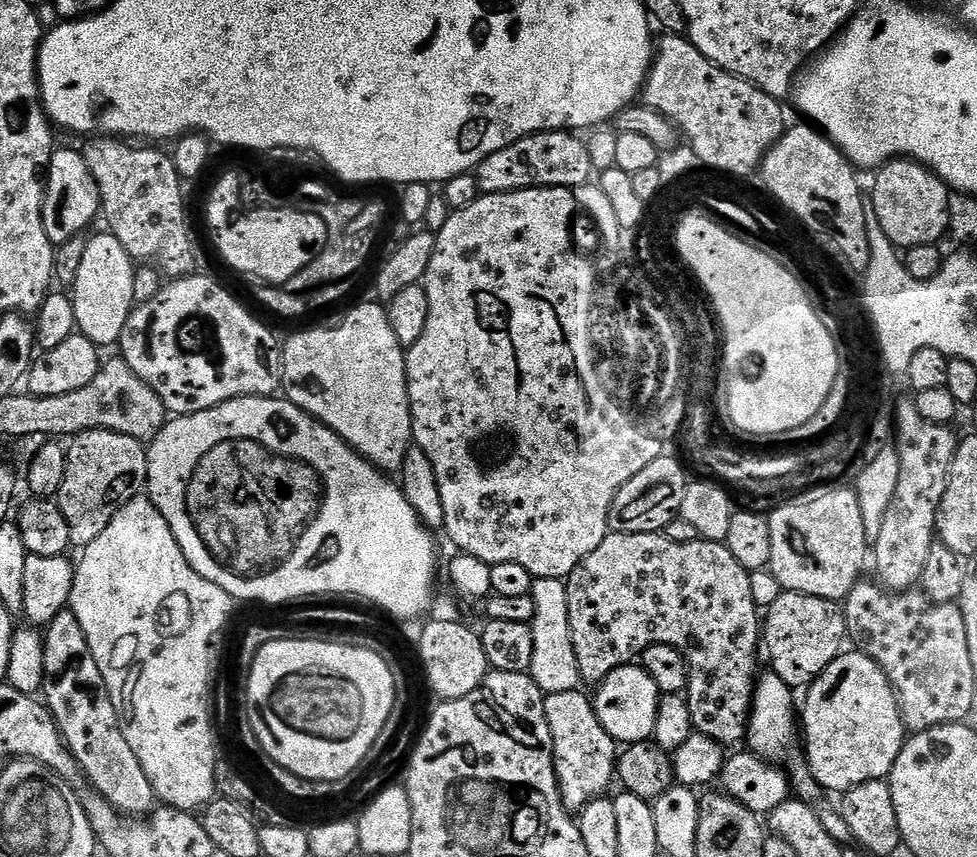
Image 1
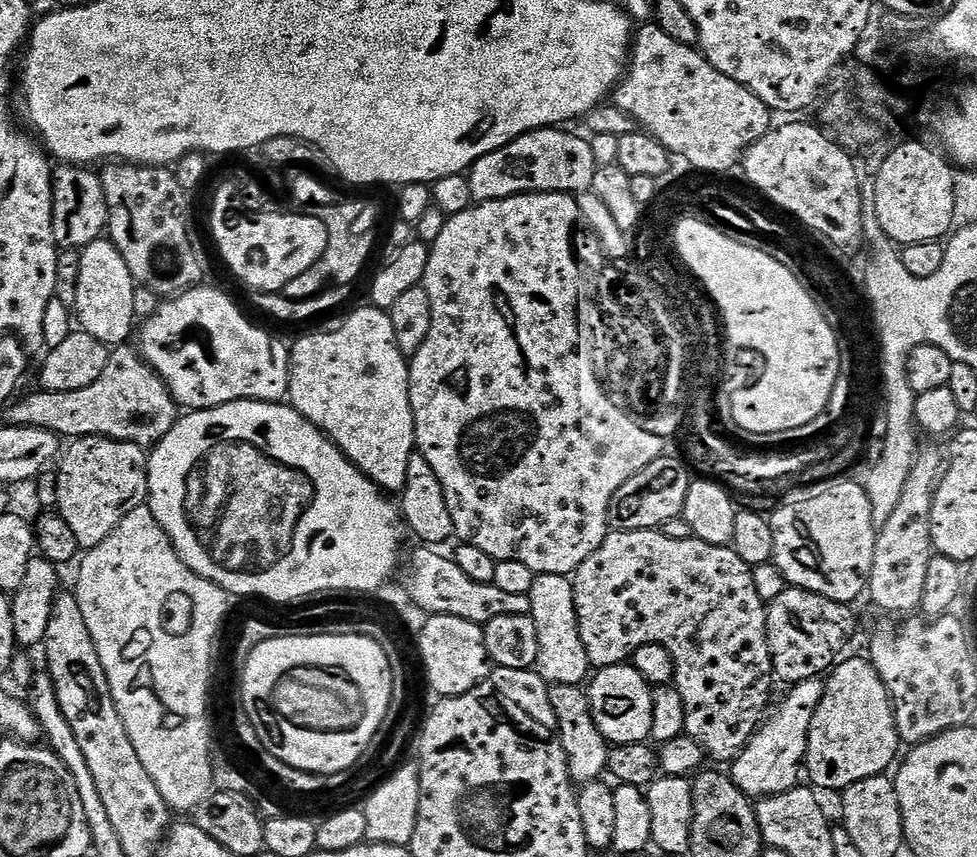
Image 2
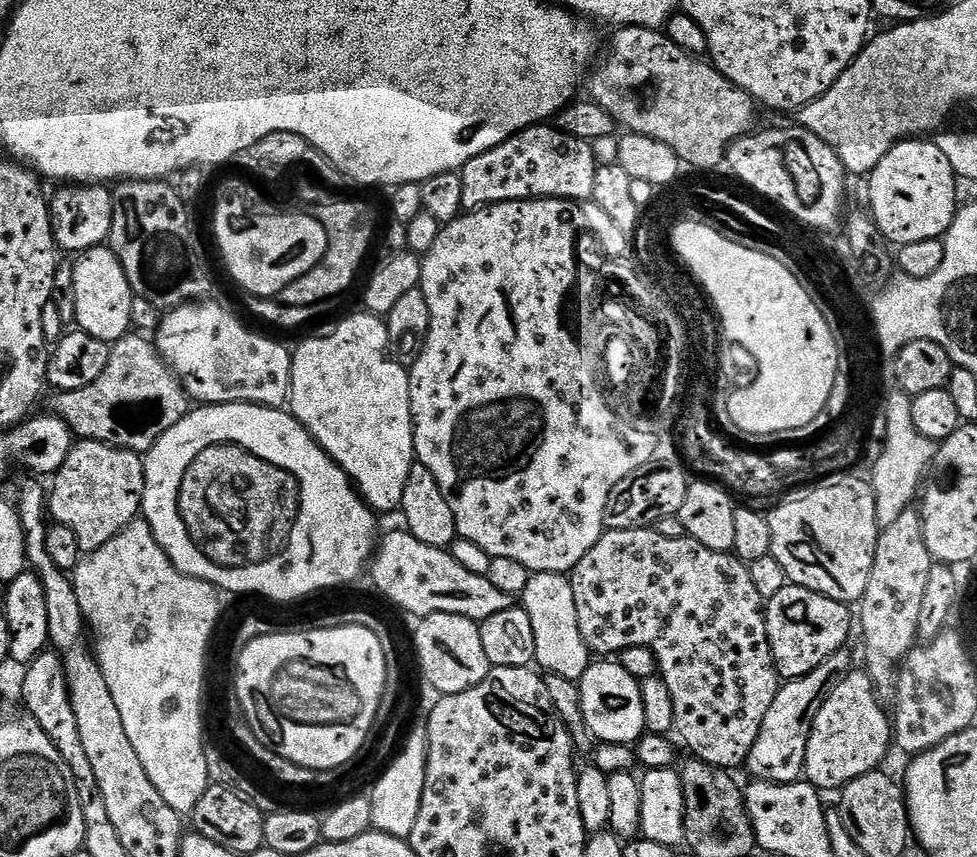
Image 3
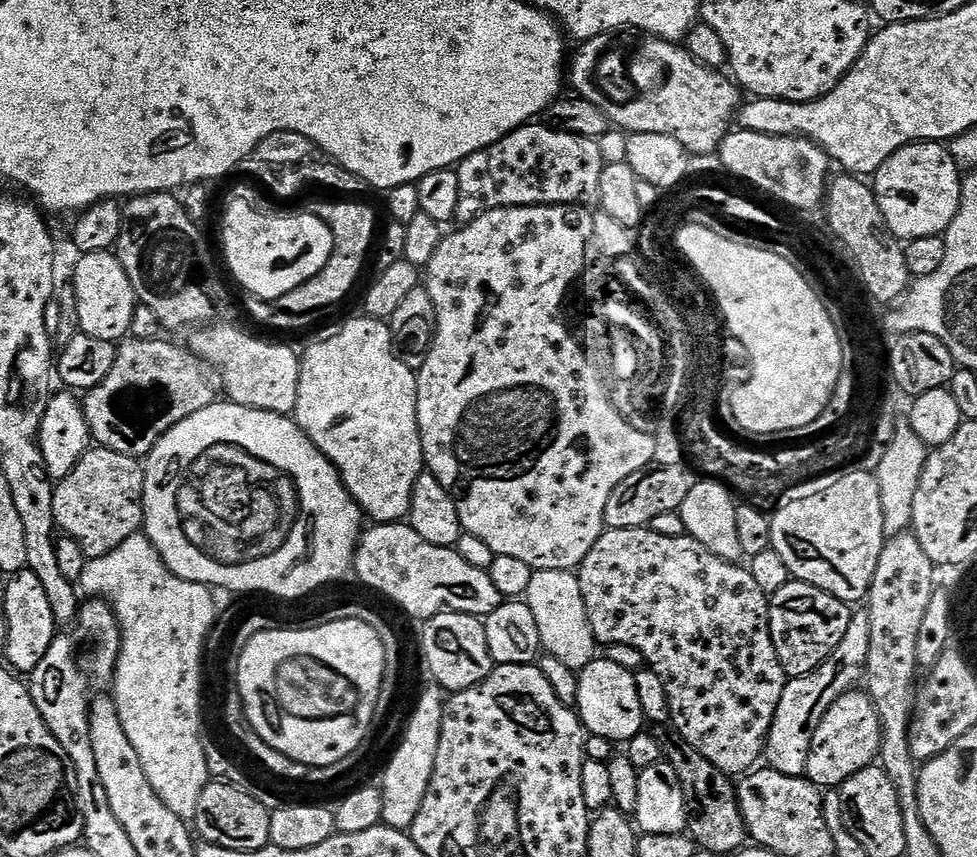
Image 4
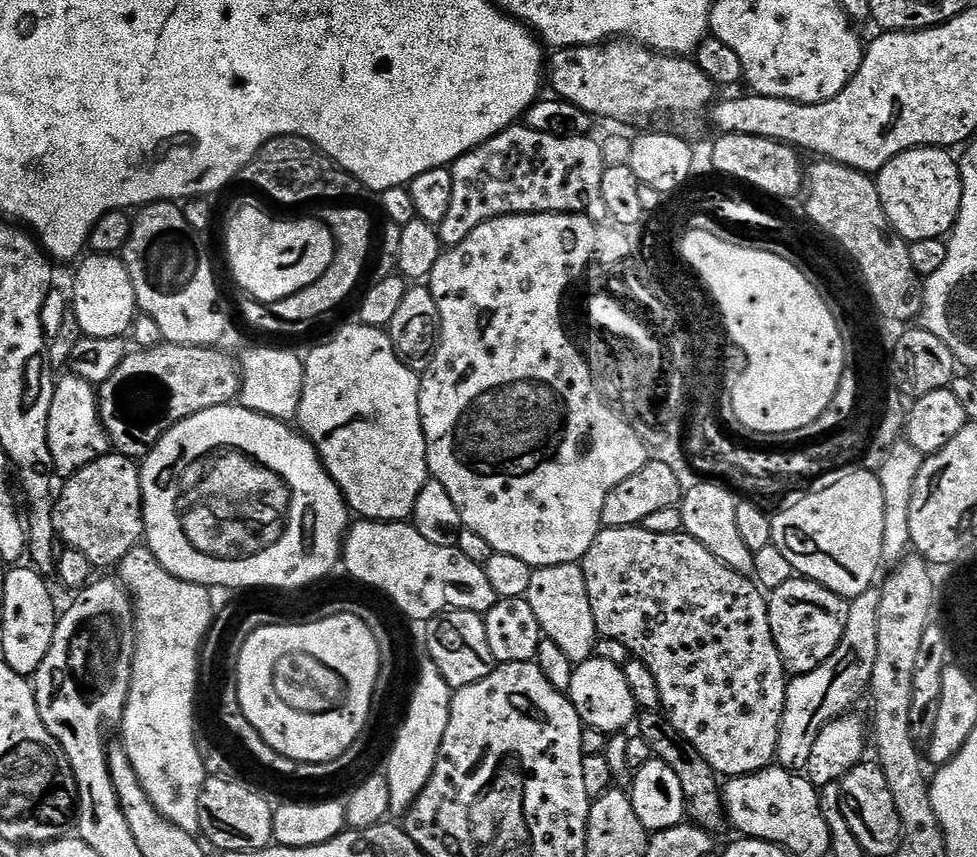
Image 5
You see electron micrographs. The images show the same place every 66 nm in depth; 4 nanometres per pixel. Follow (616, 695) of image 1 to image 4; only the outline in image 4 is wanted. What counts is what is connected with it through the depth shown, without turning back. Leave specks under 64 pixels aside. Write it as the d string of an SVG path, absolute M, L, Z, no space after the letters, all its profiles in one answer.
M597 658L578 674L578 694L575 707L580 723L591 735L601 736L613 742L627 742L645 727L642 702L638 702L638 686L633 673L607 658Z

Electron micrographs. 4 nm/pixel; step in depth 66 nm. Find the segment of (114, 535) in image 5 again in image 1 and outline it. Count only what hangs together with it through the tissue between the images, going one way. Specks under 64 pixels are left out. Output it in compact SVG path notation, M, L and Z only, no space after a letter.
M90 430L71 437L67 445L66 478L62 478L58 503L66 518L66 526L70 526L70 545L73 549L83 550L110 526L110 518L126 506L126 502L145 491L148 482L148 450L143 440L135 440L126 434L118 434L114 430Z

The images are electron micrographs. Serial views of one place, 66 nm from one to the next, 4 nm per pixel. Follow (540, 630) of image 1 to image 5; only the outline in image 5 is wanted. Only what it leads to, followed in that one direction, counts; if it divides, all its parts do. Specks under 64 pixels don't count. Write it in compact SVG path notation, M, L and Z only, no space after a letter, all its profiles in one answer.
M563 564L537 568L530 578L530 590L526 597L534 618L538 618L543 639L554 642L578 665L584 660L593 659L598 633L594 622L594 610L590 610L590 594L586 594L584 570L580 564Z

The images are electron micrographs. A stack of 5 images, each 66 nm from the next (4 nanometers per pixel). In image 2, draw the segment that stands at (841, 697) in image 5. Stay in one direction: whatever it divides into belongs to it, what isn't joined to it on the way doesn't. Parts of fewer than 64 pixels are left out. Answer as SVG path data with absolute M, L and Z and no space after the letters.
M820 678L803 680L800 684L791 685L787 691L788 697L777 706L776 713L774 708L771 715L750 737L746 747L736 755L735 760L731 761L732 781L736 783L738 790L742 790L742 794L750 798L782 794L801 783L810 722L814 718L814 710L818 708L818 702L822 700L824 680Z

